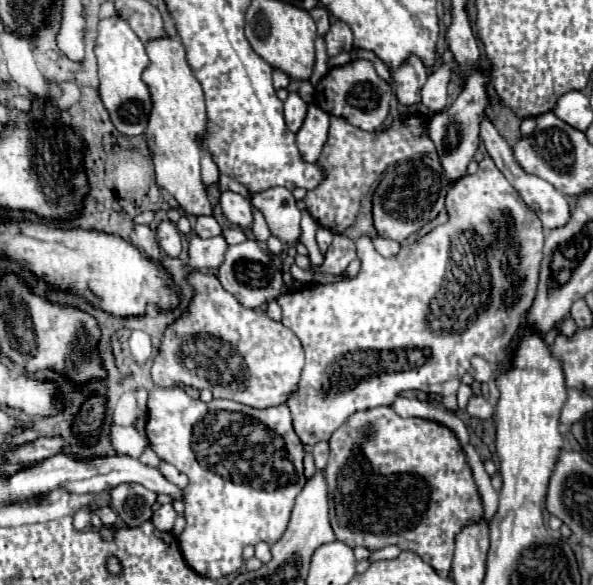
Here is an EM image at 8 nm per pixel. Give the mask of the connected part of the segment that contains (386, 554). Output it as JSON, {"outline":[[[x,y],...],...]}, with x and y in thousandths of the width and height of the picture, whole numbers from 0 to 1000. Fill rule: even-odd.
{"outline":[[[666,932],[653,933],[651,937],[627,944],[622,952],[622,959],[632,961],[636,957],[659,957],[663,954],[669,954],[675,945],[676,938],[673,935]]]}

